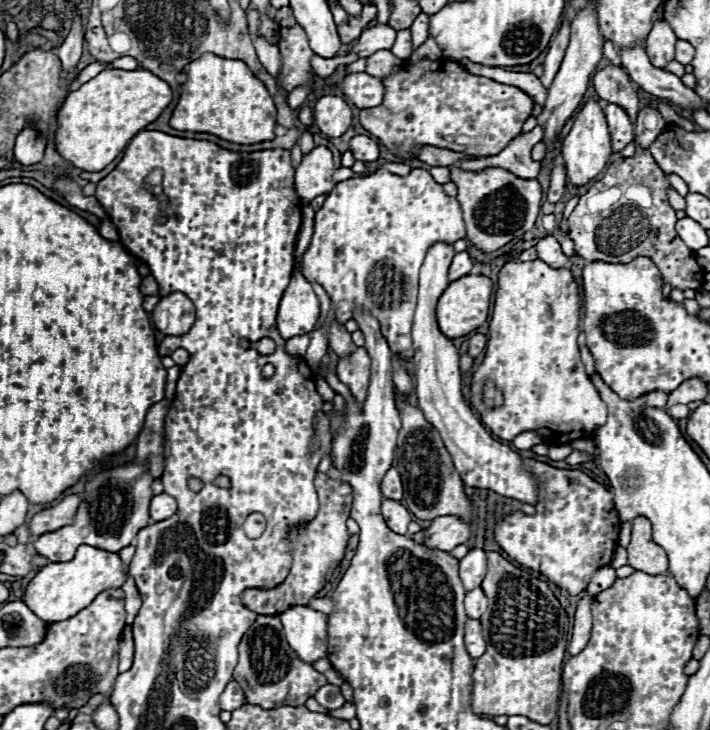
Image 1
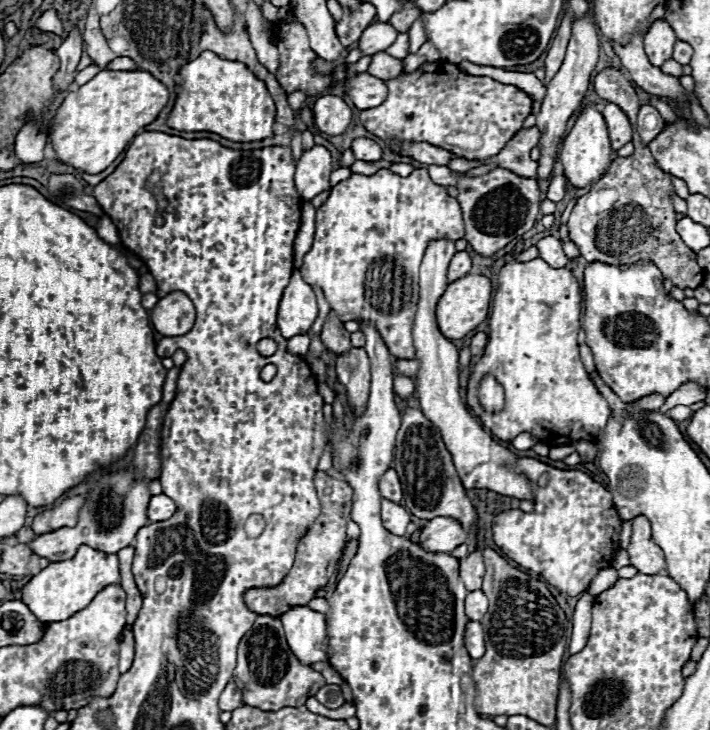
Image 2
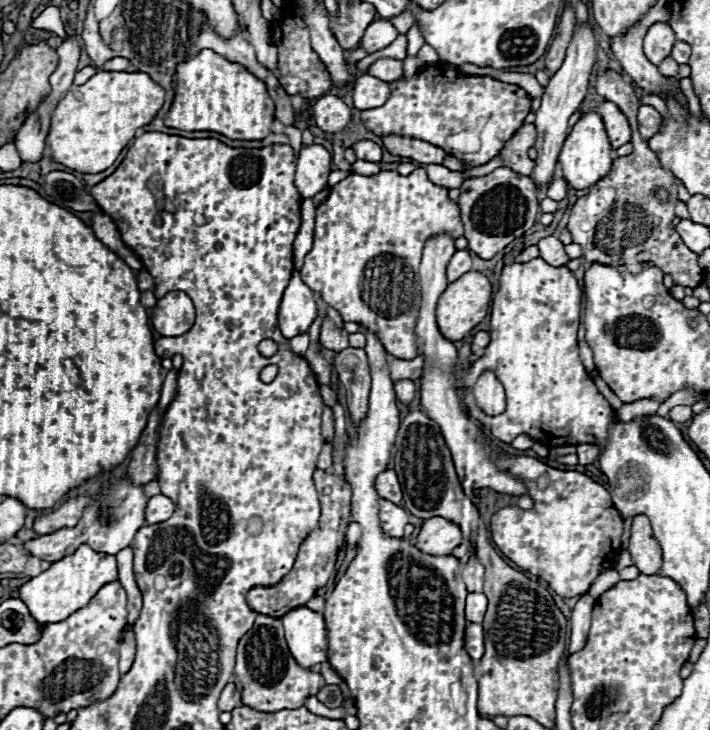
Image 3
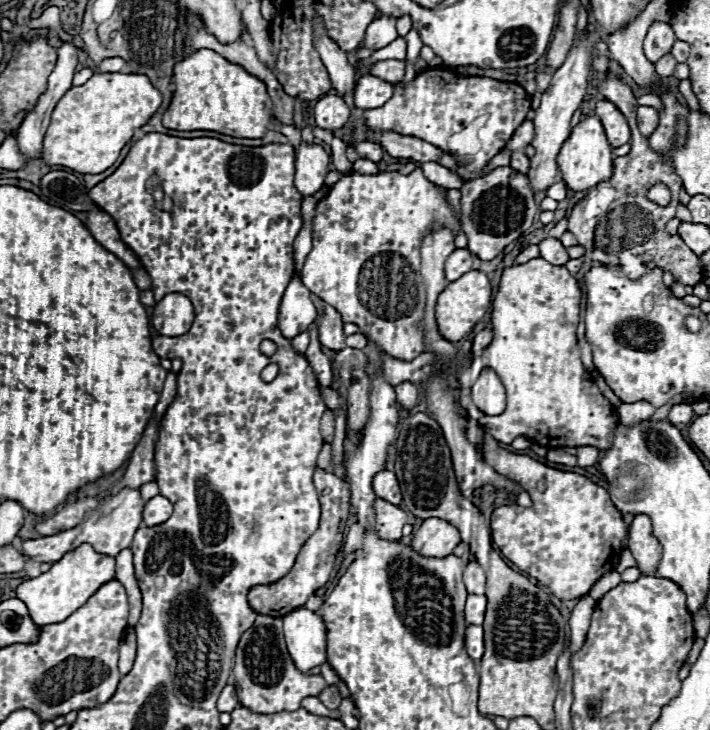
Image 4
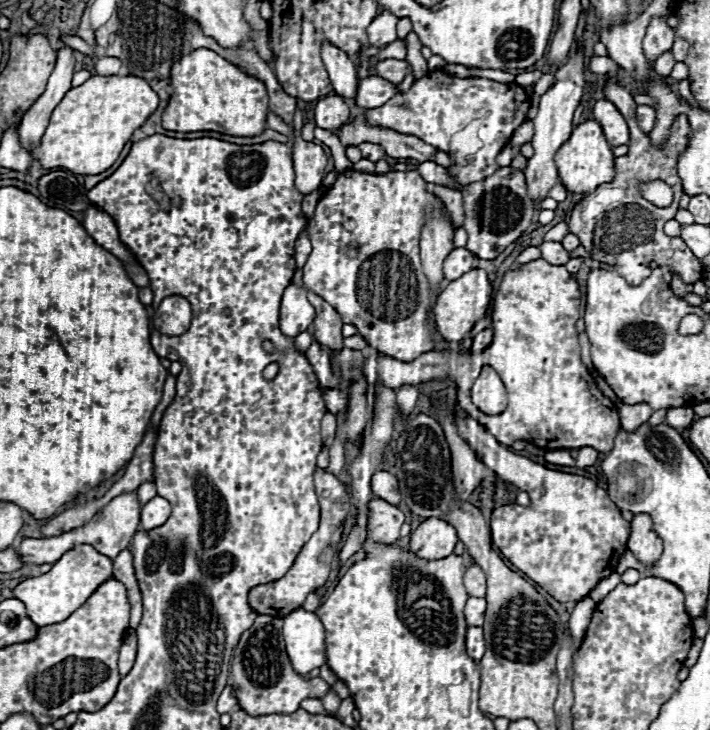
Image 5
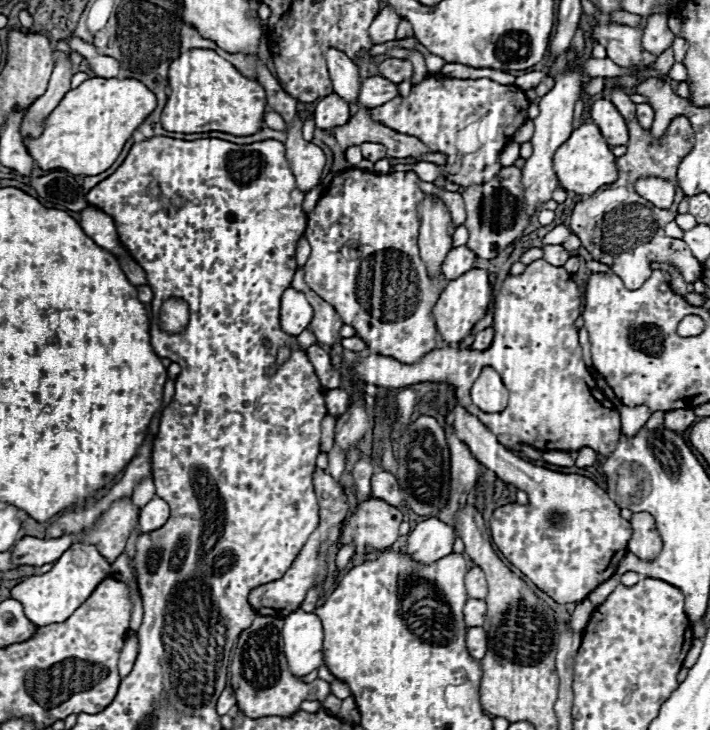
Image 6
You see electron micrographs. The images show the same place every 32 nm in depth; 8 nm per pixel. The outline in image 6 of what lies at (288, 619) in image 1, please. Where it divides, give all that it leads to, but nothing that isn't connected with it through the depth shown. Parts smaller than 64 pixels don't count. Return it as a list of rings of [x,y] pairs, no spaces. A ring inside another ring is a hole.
[[[296,610],[284,618],[284,654],[294,676],[306,676],[318,670],[322,660],[322,624],[316,614]]]

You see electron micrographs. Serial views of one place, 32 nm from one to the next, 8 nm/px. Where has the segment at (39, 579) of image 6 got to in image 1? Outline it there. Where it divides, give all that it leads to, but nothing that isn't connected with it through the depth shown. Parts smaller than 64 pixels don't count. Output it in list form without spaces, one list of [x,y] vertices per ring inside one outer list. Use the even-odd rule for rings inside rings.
[[[82,544],[76,550],[76,556],[72,560],[50,562],[48,566],[42,568],[26,586],[24,602],[40,620],[58,622],[84,610],[94,600],[96,594],[108,588],[120,588],[122,582],[124,582],[124,566],[116,552],[106,552],[106,550]]]

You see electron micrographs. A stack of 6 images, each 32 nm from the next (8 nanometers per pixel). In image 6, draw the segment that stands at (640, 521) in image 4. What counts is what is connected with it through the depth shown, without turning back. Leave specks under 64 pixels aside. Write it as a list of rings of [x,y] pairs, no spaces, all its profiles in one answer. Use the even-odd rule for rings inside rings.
[[[634,512],[630,518],[634,528],[632,540],[628,542],[628,550],[642,560],[652,560],[662,550],[662,540],[658,530],[654,528],[654,518],[648,512]]]

